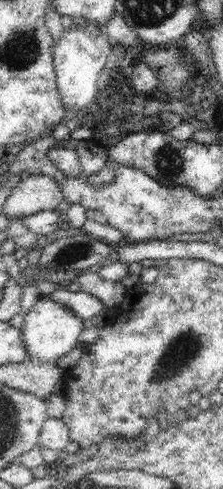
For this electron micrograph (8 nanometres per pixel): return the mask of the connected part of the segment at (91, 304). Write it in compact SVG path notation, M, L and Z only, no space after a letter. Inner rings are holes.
M57 287L54 292L43 297L61 302L63 306L66 306L83 321L94 318L105 308L104 304L95 296L83 291L71 292L64 287Z

